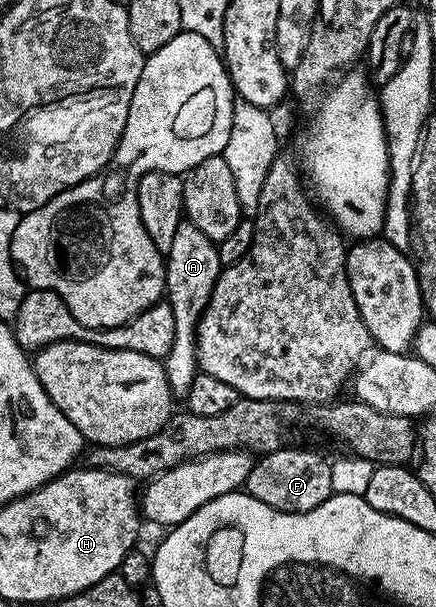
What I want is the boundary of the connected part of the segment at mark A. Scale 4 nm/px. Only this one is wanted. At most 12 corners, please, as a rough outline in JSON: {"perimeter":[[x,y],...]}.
{"perimeter":[[191,221],[165,250],[177,338],[165,358],[172,397],[201,369],[199,320],[221,271],[216,241]]}

